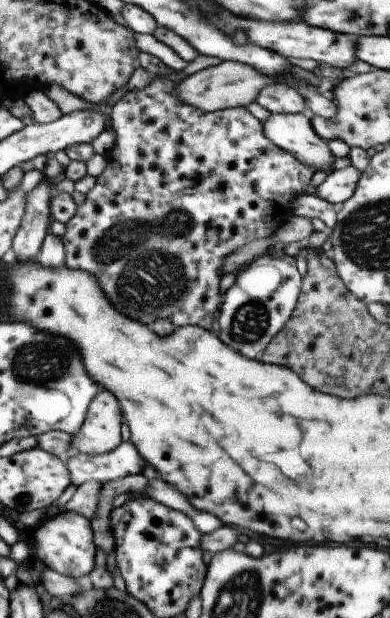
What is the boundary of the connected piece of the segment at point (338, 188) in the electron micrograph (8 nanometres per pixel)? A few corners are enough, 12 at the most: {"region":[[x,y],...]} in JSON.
{"region":[[333,169],[314,196],[338,207],[353,194],[361,172]]}

